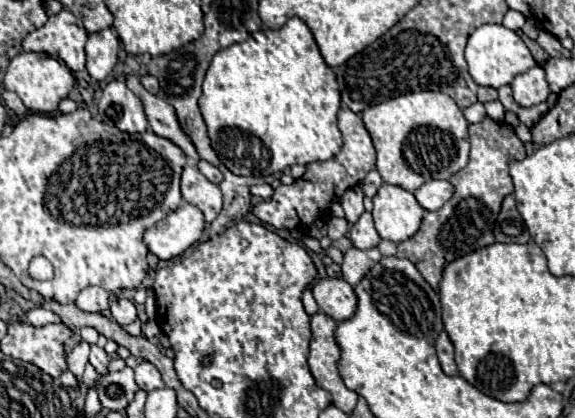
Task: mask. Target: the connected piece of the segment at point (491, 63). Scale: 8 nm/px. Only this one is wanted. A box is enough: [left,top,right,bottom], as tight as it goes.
[465,24,537,88]

